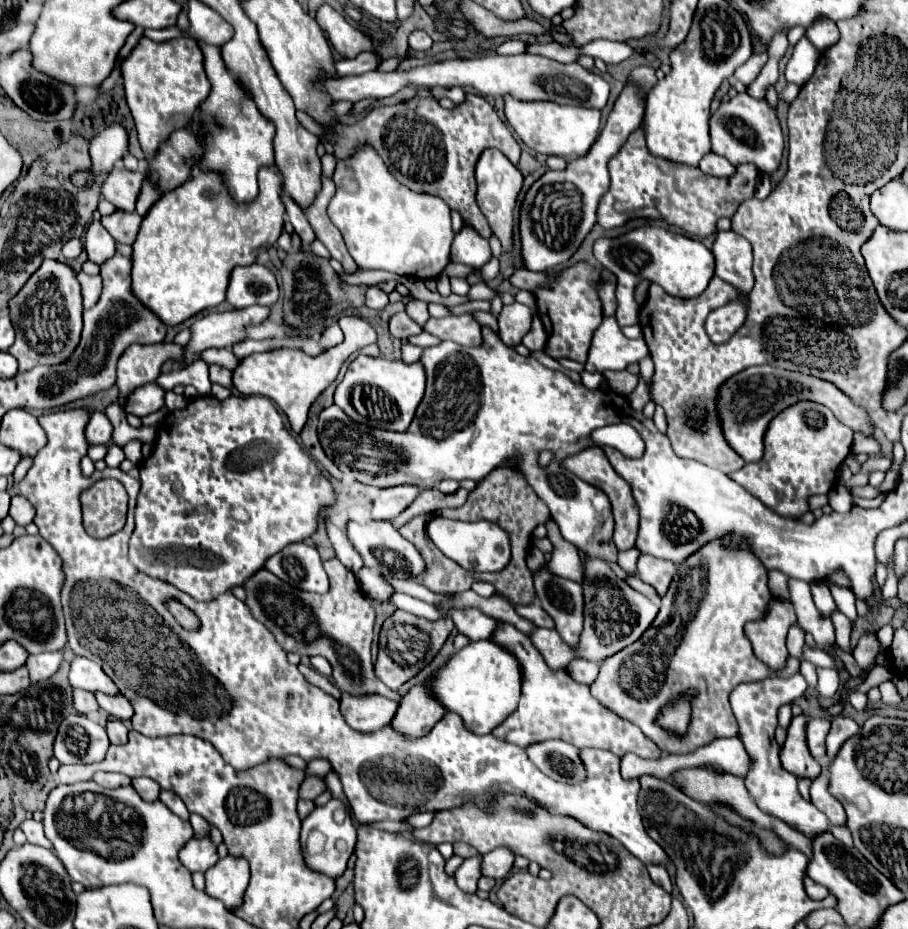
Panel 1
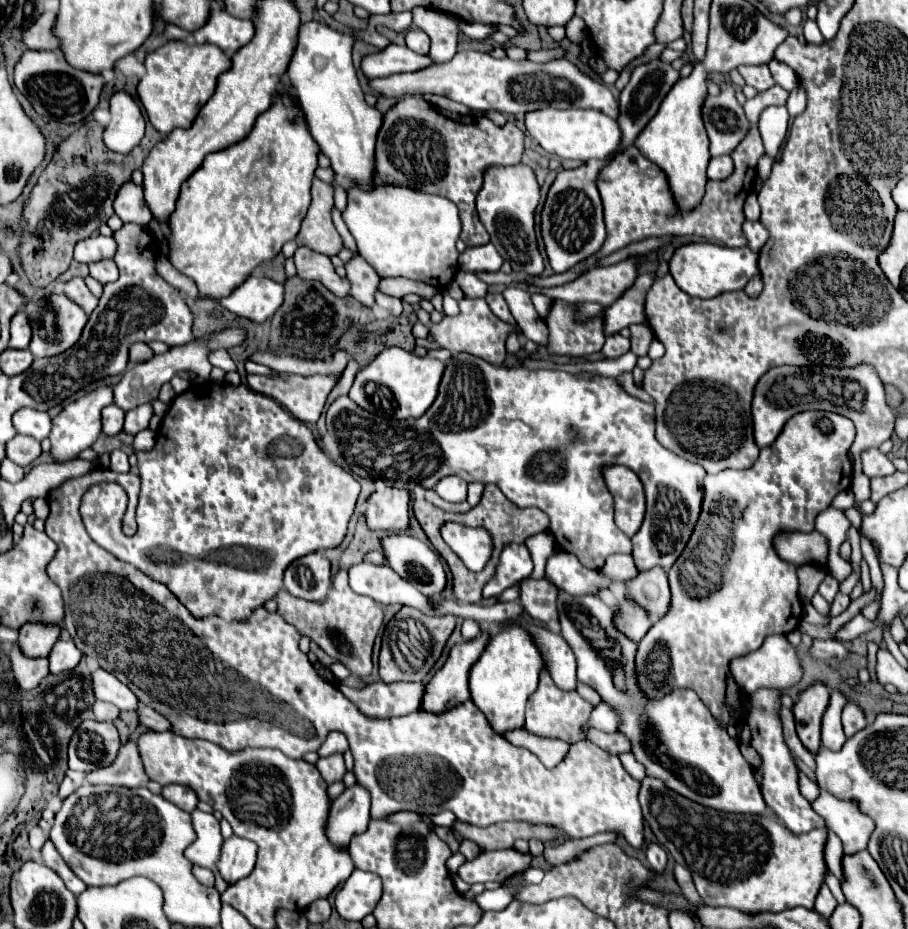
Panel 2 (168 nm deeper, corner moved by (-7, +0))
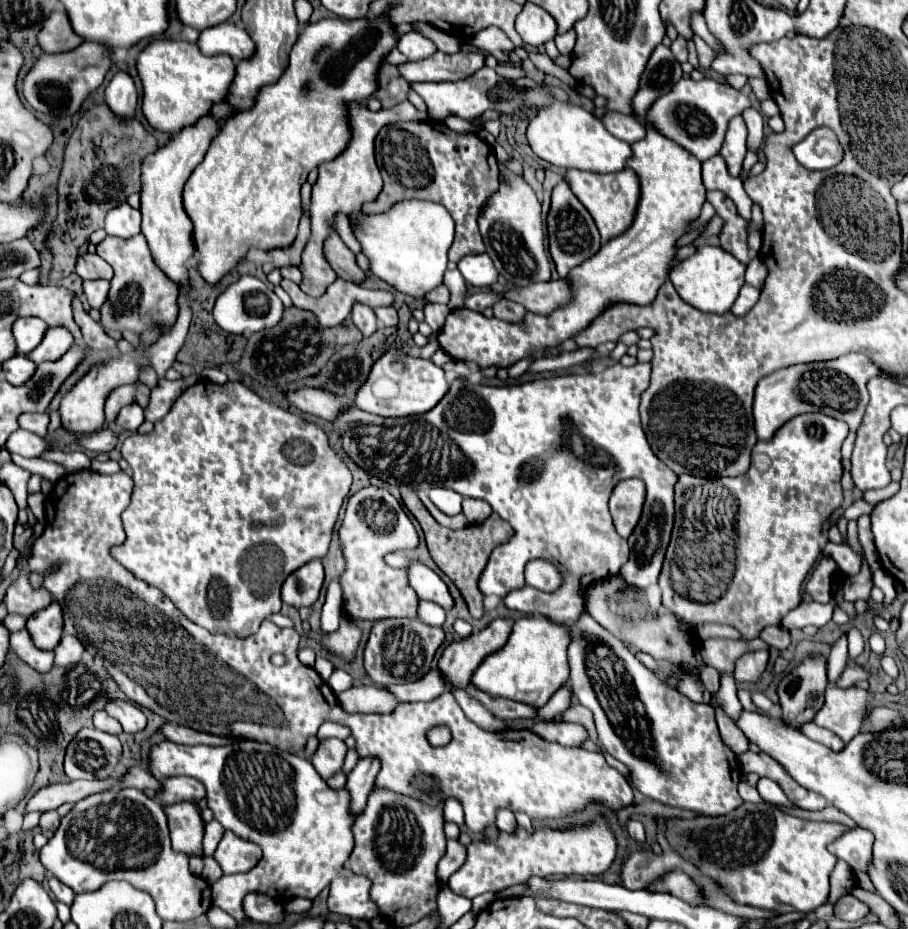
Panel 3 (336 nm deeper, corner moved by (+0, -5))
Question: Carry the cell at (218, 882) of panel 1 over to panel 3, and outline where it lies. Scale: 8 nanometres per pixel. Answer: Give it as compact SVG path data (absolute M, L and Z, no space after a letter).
M225 831L225 835L223 835L223 839L221 839L213 857L221 865L225 875L245 873L259 863L261 847L255 845L255 843L239 839L231 831Z

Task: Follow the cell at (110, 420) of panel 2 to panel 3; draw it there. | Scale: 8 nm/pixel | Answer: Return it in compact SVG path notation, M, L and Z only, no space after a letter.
M135 403L135 405L127 405L125 409L121 409L121 413L117 415L115 423L121 425L127 431L137 431L137 427L143 423L143 409Z

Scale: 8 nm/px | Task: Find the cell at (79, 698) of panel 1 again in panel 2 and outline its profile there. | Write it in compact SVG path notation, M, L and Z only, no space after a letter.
M96 700L94 704L94 716L98 722L114 722L118 718L120 710L108 702L102 702L102 700Z

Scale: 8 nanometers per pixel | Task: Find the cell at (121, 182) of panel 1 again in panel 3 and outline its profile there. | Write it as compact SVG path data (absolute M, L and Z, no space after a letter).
M123 201L107 213L105 231L109 235L127 239L127 237L133 237L141 231L139 223L141 223L141 213L137 209L133 209L127 201Z

